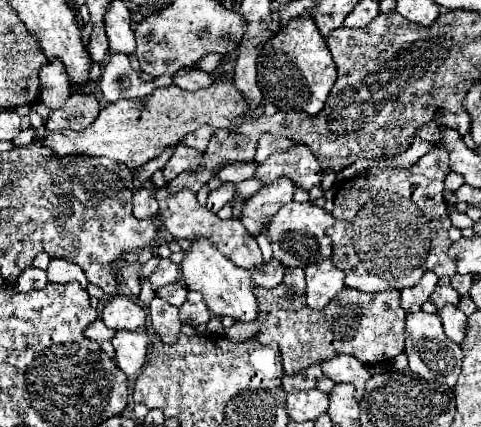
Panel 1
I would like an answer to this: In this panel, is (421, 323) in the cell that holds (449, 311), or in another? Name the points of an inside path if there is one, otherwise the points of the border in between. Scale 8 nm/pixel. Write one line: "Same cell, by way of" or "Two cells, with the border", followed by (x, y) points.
Two cells, with the border (438, 313), (443, 325), (444, 333), (447, 335), (447, 338), (449, 340), (452, 340), (454, 343), (460, 345)

